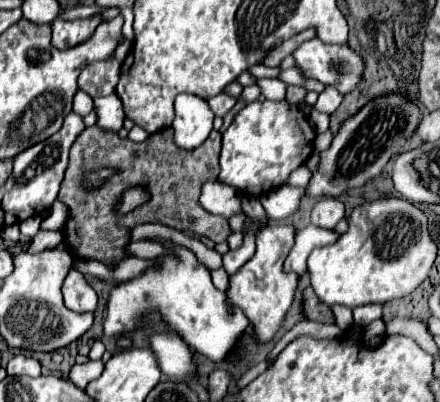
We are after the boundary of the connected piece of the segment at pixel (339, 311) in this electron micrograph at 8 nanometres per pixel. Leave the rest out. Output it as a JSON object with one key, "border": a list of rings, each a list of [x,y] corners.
{"border":[[[333,305],[331,307],[335,316],[336,325],[343,331],[346,331],[353,324],[352,310],[343,305]]]}

